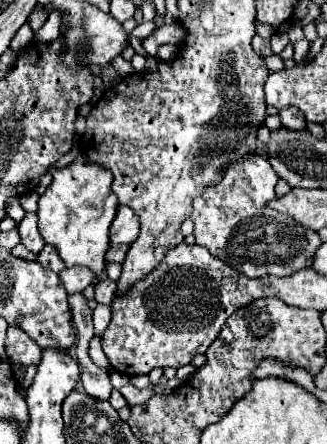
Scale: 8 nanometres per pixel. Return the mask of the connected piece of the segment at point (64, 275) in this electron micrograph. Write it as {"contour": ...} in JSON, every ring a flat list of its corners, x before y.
{"contour":[[72,267,72,269,62,269,60,275,60,285,66,289,68,295,74,295,74,293,80,293,84,291,88,285,94,283,94,277,88,269,82,269,82,267]]}

